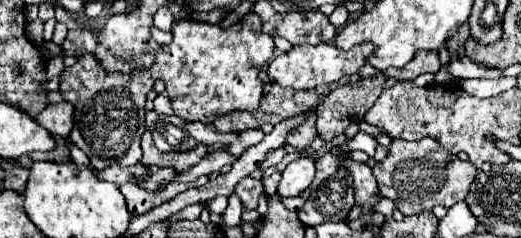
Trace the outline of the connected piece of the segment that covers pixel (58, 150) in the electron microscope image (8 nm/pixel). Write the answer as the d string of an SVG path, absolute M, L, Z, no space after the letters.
M59 138L59 140L55 140L55 142L57 142L55 150L51 150L51 152L31 152L31 154L29 154L29 158L31 158L31 160L53 160L53 162L71 162L71 154L69 154L69 148L67 148L65 140L63 140L63 138Z

